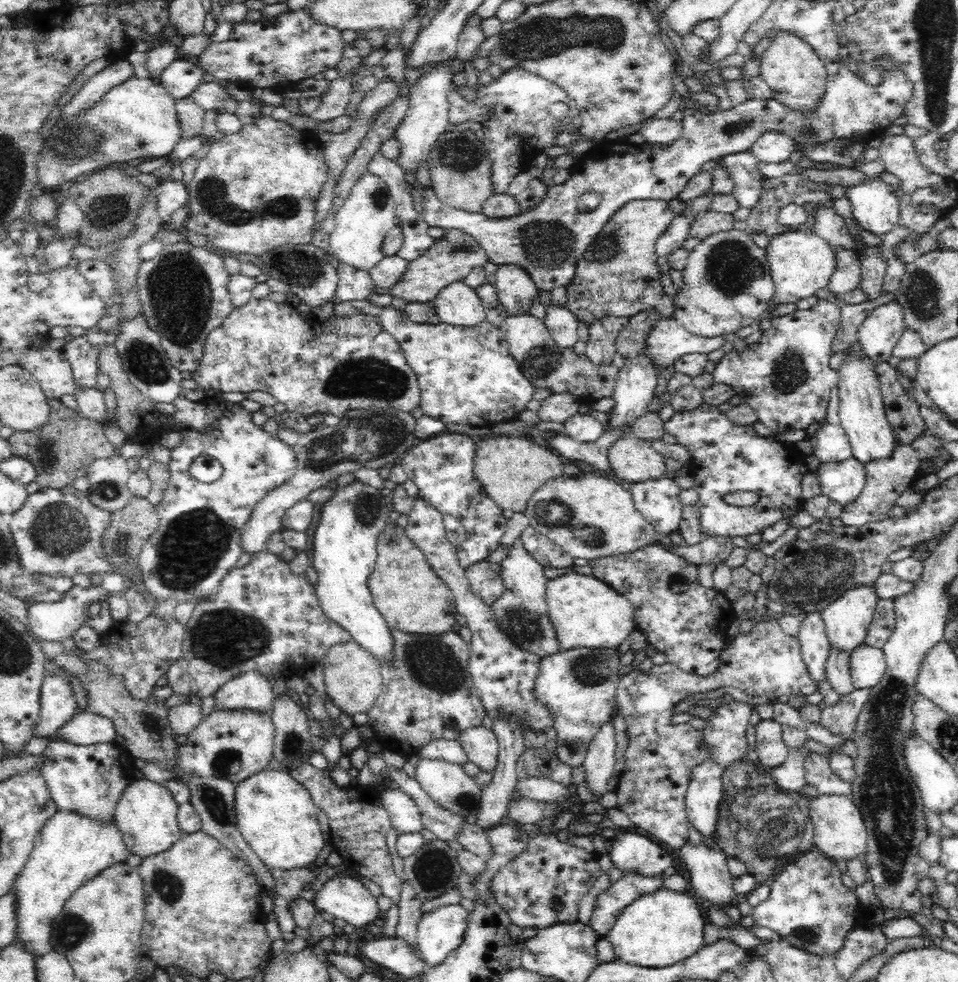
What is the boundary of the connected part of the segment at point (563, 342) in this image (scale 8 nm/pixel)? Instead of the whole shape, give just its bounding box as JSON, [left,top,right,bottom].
[544,303,579,349]

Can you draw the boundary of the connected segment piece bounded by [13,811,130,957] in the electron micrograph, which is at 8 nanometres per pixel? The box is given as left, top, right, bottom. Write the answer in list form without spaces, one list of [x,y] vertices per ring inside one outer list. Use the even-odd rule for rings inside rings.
[[[57,811],[34,838],[30,858],[13,883],[17,922],[15,940],[24,946],[24,951],[34,957],[51,952],[54,918],[62,912],[66,900],[105,868],[124,863],[129,854],[114,818],[106,825],[78,813]]]

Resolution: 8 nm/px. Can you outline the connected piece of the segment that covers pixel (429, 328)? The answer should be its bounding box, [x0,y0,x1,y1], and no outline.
[332,300,536,427]

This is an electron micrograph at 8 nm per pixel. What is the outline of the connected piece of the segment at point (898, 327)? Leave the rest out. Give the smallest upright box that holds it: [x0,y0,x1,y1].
[856,300,905,362]

